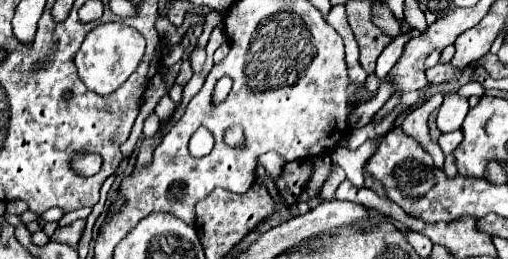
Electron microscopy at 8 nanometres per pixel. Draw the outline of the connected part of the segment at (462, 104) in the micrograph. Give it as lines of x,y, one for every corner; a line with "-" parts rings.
454,93
444,95
444,101
438,109
438,117
436,117
436,125
442,133
446,131
458,131
462,127
464,117
468,113
468,99
466,97
458,97

